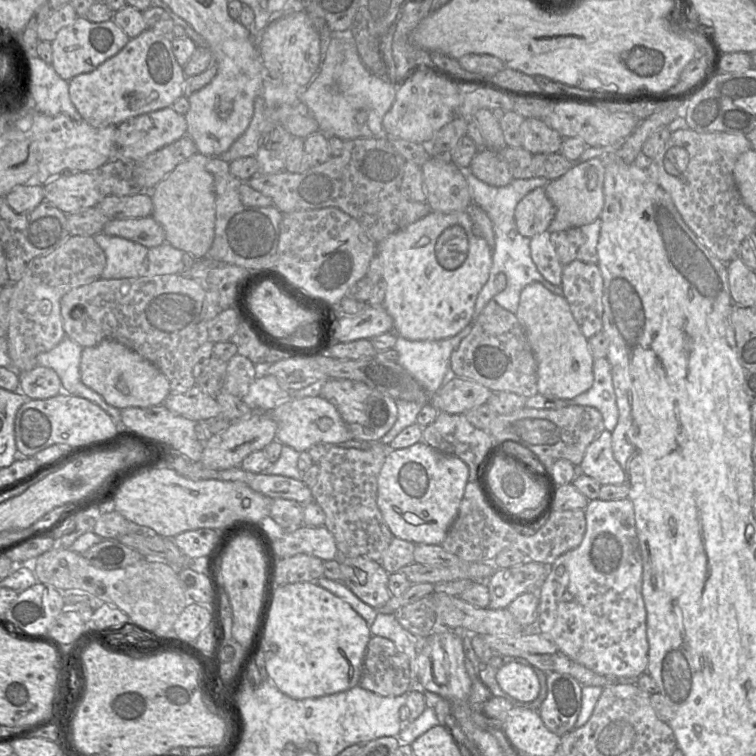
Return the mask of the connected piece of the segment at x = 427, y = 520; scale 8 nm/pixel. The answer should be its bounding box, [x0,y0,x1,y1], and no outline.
[377,441,469,545]

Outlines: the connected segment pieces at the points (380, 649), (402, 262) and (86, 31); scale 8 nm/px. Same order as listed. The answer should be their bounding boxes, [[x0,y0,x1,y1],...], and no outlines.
[[359,635,410,697],[376,211,492,341],[51,16,129,81]]

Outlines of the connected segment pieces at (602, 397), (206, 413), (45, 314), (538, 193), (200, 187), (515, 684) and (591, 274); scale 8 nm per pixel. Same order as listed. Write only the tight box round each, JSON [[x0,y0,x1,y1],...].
[[565,358,619,432],[163,385,221,421],[7,235,105,372],[514,187,556,238],[149,153,215,260],[497,657,540,702],[563,260,603,339]]

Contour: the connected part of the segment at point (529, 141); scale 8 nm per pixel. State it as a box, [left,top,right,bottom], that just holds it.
[521,118,564,154]

